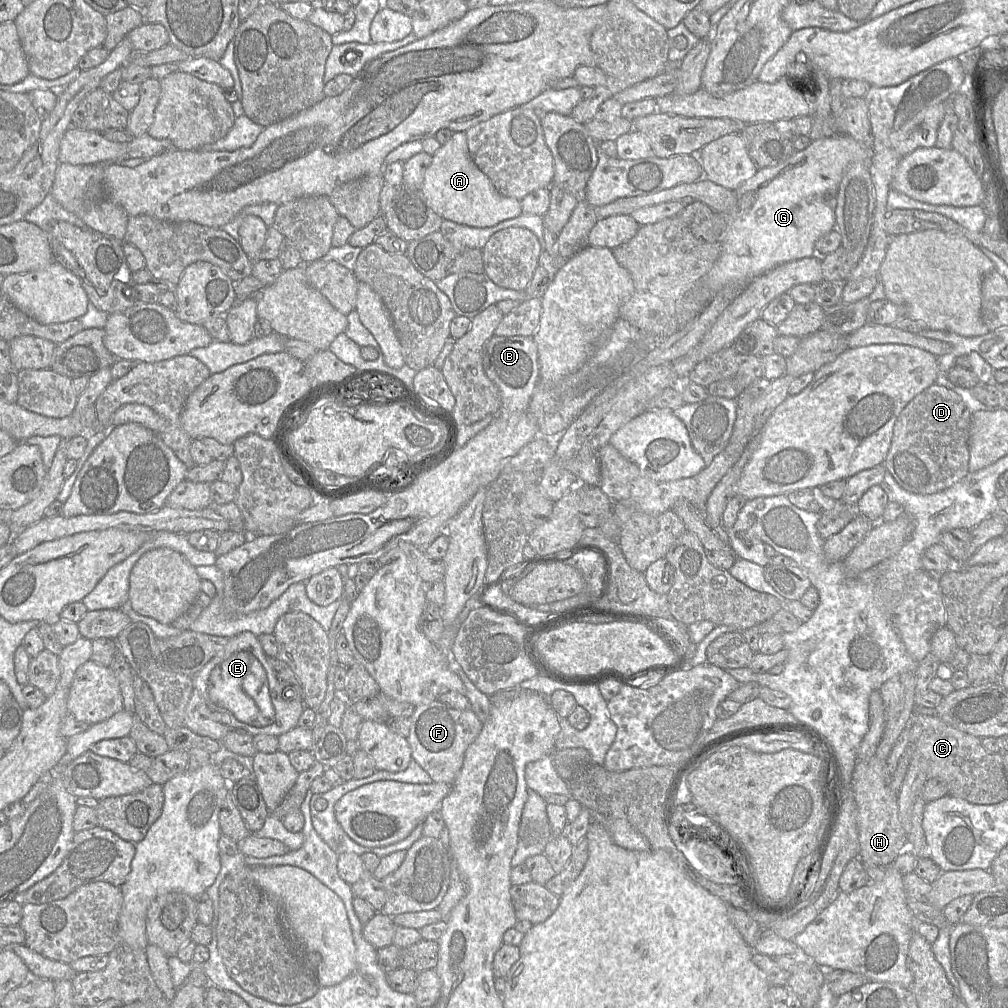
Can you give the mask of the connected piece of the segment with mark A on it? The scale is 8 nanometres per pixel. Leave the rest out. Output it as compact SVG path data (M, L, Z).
M455 132L452 137L432 155L432 163L425 172L420 188L429 207L443 220L471 227L486 228L521 215L520 200L501 195L490 179L476 166L470 157L465 132Z

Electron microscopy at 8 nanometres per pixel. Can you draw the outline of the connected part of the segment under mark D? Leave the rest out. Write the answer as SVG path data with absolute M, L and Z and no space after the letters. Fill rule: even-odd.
M934 383L916 395L898 416L883 463L885 469L901 488L914 494L933 494L954 485L969 472L971 417L972 412L957 393Z

